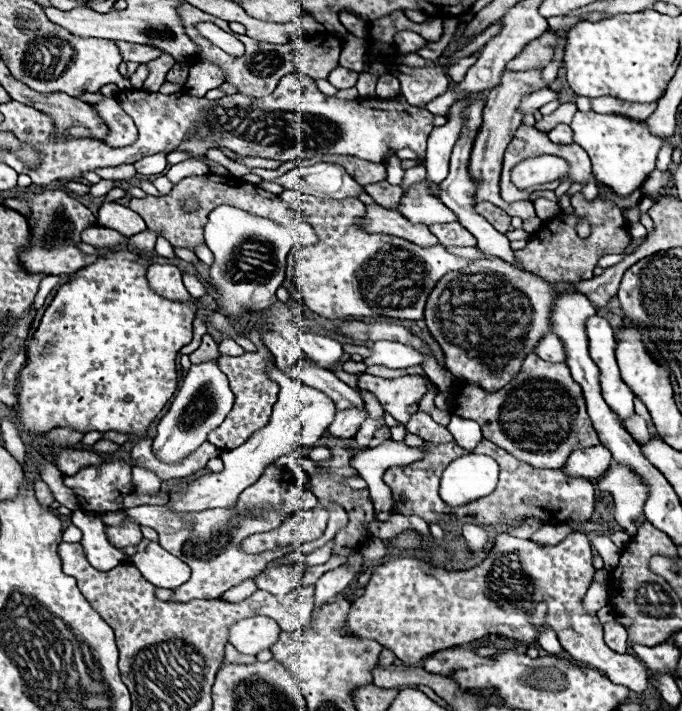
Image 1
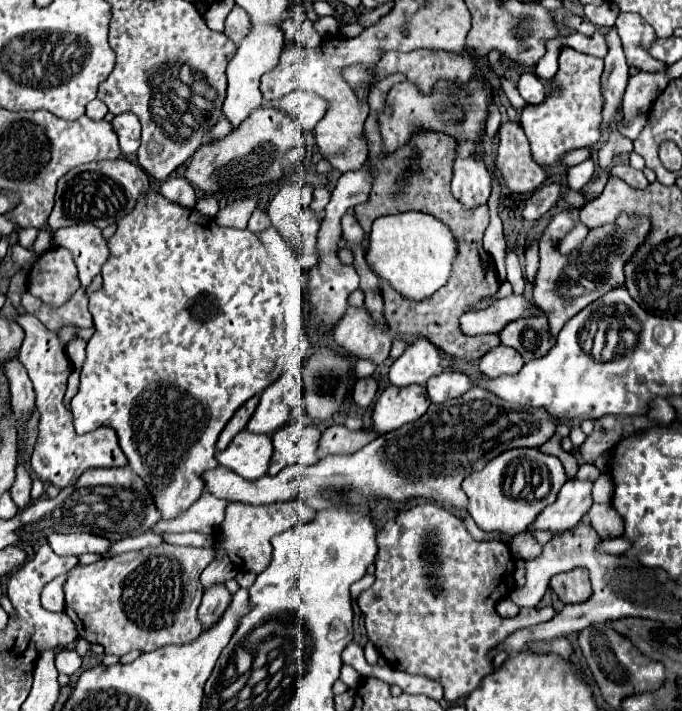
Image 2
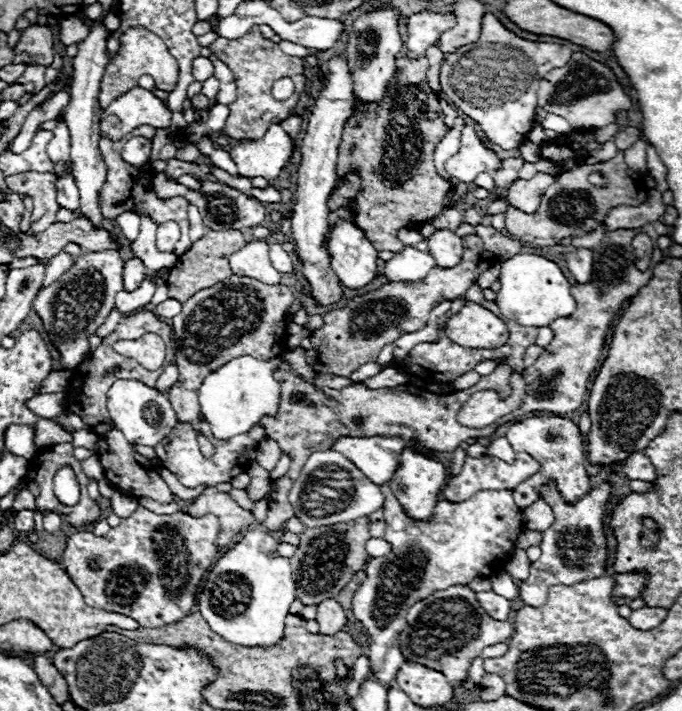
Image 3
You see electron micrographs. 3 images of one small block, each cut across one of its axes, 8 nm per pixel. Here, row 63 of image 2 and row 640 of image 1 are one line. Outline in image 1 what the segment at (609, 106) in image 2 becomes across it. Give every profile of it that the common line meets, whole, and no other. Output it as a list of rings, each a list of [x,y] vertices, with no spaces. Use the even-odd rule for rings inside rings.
[[[618,622],[604,624],[604,642],[608,644],[610,650],[614,650],[618,654],[624,654],[626,648],[628,648],[626,638],[628,638],[628,634],[626,634],[624,626],[620,626]]]

